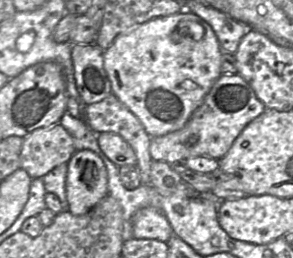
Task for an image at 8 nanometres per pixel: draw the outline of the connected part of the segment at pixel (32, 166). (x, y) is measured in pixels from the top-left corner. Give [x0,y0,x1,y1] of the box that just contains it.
[20,124,76,179]

